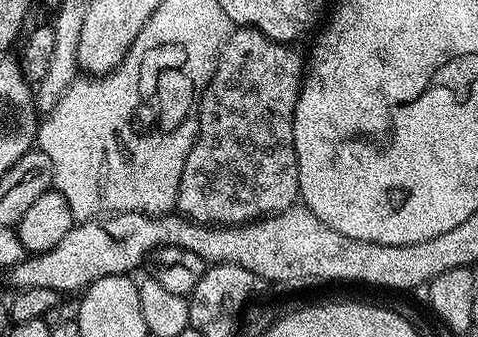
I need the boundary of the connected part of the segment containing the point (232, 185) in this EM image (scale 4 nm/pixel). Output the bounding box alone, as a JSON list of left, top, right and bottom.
[177,27,304,227]

